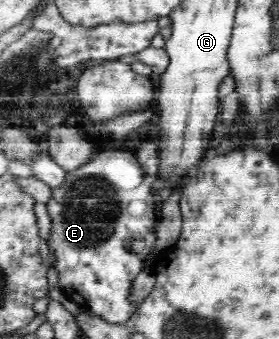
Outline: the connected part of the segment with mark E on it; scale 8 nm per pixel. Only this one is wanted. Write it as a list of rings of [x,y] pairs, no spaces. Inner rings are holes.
[[[106,150],[80,167],[67,172],[64,183],[51,188],[52,197],[46,203],[52,220],[48,247],[56,258],[54,267],[58,272],[63,293],[83,310],[88,310],[110,323],[124,323],[131,318],[134,307],[128,299],[132,281],[144,269],[144,259],[154,249],[155,225],[159,219],[159,203],[154,201],[153,180],[158,174],[148,177],[136,156],[125,150]]]

